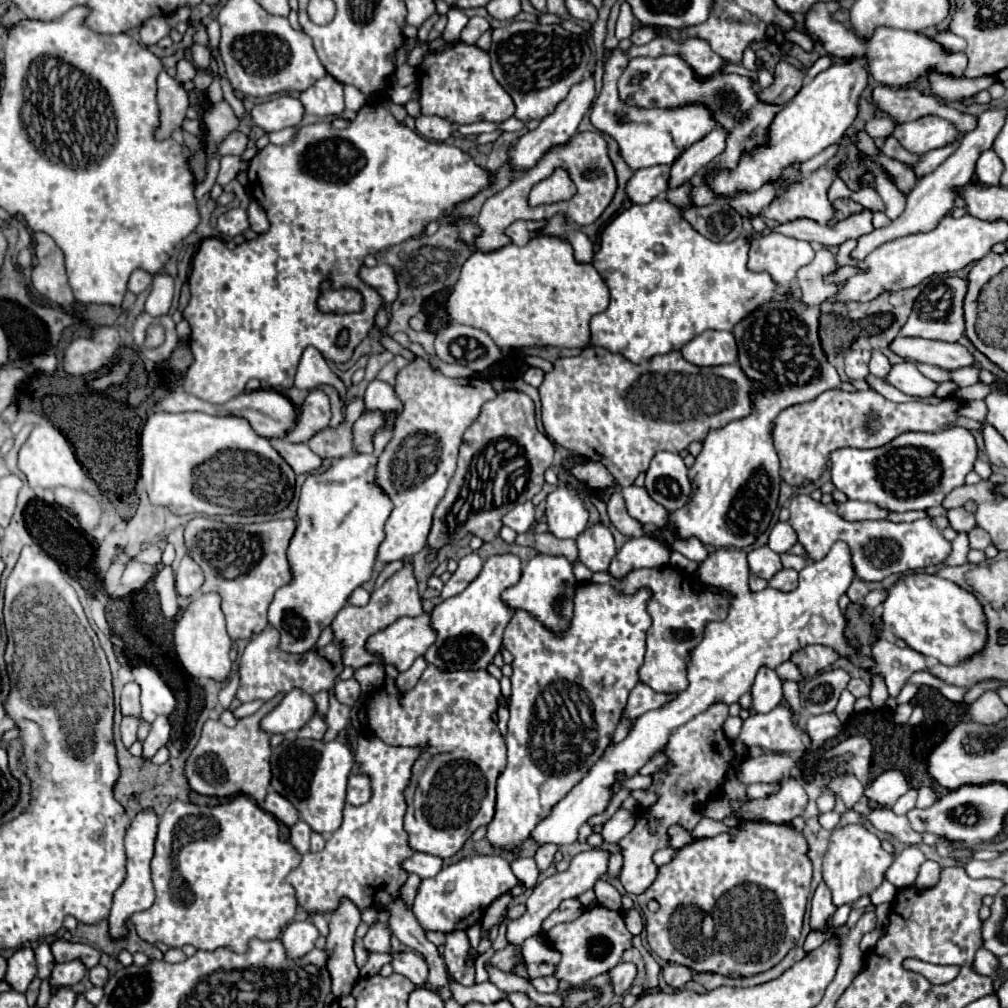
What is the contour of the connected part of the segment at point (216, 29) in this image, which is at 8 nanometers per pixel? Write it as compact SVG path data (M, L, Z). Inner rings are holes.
M213 20L207 27L207 33L209 38L209 44L212 47L211 58L215 55L219 55L218 44L220 40L220 25L216 20Z

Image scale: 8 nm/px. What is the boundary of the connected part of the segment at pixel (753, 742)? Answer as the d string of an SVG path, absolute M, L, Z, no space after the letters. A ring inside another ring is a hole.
M776 706L768 714L744 720L738 740L746 746L758 746L764 752L806 752L810 748L808 734L792 722L792 710L786 706Z

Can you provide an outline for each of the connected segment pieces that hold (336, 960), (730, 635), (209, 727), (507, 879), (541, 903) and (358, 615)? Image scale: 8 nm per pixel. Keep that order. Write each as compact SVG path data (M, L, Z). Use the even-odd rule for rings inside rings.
M342 898L330 916L330 934L326 950L330 952L328 972L332 976L332 994L336 998L350 994L352 984L358 980L354 964L354 932L360 924L360 910L348 898Z
M836 542L830 552L814 562L814 564L806 564L804 570L800 570L800 582L798 588L794 592L776 592L774 588L764 588L760 592L750 592L748 588L748 562L746 562L746 552L744 550L734 550L734 548L718 548L714 552L708 554L708 558L704 560L704 564L700 564L698 568L698 578L700 584L716 590L716 592L724 592L730 596L730 606L728 606L728 616L722 622L708 622L704 628L704 638L700 640L700 644L690 652L690 660L686 664L686 672L688 672L688 686L680 692L674 694L674 698L670 702L666 702L664 706L660 706L658 710L650 710L642 716L638 716L628 732L628 736L618 742L618 744L608 744L608 748L604 750L604 754L596 760L596 764L588 770L588 774L550 810L550 814L538 822L538 826L532 830L530 838L542 846L542 844L572 844L578 840L578 828L592 816L604 812L610 804L610 800L614 798L614 784L620 784L632 776L636 776L640 772L640 768L652 760L656 754L664 752L670 734L686 724L688 720L692 720L694 716L706 712L710 706L722 702L726 706L738 702L738 698L742 694L746 694L754 682L756 672L766 666L766 668L776 668L782 662L786 662L792 652L796 652L796 648L804 648L804 644L824 644L824 646L832 646L840 656L852 660L856 666L860 668L868 668L868 664L872 664L872 660L868 660L868 656L858 654L846 640L844 636L844 628L846 628L846 618L844 612L838 608L838 600L842 594L846 594L848 586L852 584L852 580L856 578L854 572L854 564L852 564L852 554L846 542Z
M282 694L276 696L272 702L266 702L256 714L240 718L236 726L224 726L220 720L208 720L202 728L202 736L194 750L190 752L186 766L184 766L184 776L190 784L192 790L198 794L206 796L236 796L236 794L246 794L254 798L258 804L264 802L268 784L270 784L270 738L266 732L260 732L260 720L268 708L274 708L282 700Z
M468 856L452 866L442 868L434 878L424 878L414 900L414 916L418 918L424 930L436 932L454 932L468 930L474 926L486 912L486 908L504 892L512 890L518 884L510 862L502 856Z
M592 848L588 852L580 852L578 856L572 858L570 868L566 872L556 872L554 876L550 876L544 882L540 882L538 886L534 886L534 890L532 890L532 893L528 896L528 900L526 900L526 912L518 920L510 920L508 922L508 926L506 926L506 940L510 944L522 944L526 938L540 934L542 920L545 920L556 910L564 898L570 896L568 892L576 892L576 896L580 896L582 892L590 890L594 886L594 882L602 874L606 874L608 860L610 860L610 852L602 850L602 848Z
M404 558L404 566L384 582L384 586L380 586L378 590L374 590L370 594L370 602L366 606L350 606L346 604L338 616L332 622L332 630L336 632L336 640L340 640L344 644L344 664L352 666L352 668L362 668L366 664L372 662L380 662L380 658L376 658L376 654L370 654L364 646L366 640L388 628L390 624L394 624L398 618L404 616L420 616L422 614L422 600L418 596L418 586L416 586L416 578L414 578L414 566L412 566L412 558Z

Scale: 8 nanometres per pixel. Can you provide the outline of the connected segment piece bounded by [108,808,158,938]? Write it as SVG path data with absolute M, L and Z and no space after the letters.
M142 810L134 816L130 828L126 830L126 838L124 838L124 846L126 846L126 856L128 856L128 874L124 884L116 890L114 894L114 904L112 904L112 912L110 912L110 934L114 938L120 938L126 934L126 920L140 910L146 910L152 906L156 892L154 892L154 884L150 878L150 860L154 856L154 842L156 842L156 832L158 832L158 816L154 810Z

